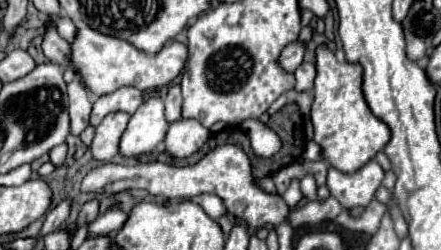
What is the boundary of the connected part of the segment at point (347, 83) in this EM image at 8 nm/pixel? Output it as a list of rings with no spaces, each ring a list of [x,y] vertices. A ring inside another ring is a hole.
[[[328,47],[316,49],[316,81],[314,81],[314,103],[310,119],[314,125],[314,141],[322,147],[322,159],[342,171],[354,173],[366,161],[374,159],[378,151],[390,141],[390,129],[384,121],[374,117],[362,95],[362,69],[348,61],[338,61]]]

